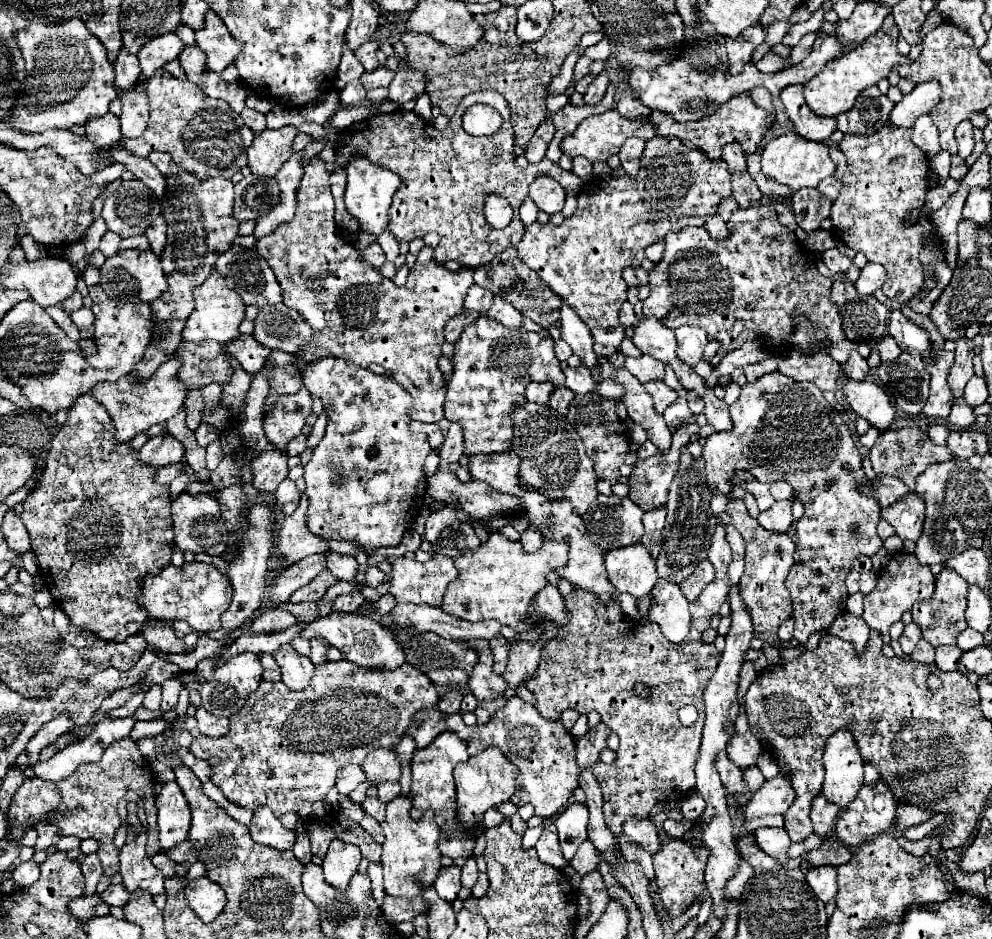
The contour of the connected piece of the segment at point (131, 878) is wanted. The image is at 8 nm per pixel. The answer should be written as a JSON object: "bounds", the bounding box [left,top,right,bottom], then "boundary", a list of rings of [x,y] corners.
{"bounds":[120,840,164,896],"boundary":[[[142,840],[124,844],[120,850],[120,874],[128,892],[146,890],[154,896],[164,892],[164,876],[152,866],[144,846]]]}

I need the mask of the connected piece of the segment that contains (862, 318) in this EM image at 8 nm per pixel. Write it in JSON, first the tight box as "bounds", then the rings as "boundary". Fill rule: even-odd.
{"bounds":[818,262,888,346],"boundary":[[[818,262],[818,270],[826,278],[832,278],[832,302],[836,304],[840,316],[842,316],[842,330],[846,334],[848,340],[856,342],[856,344],[868,344],[874,346],[880,342],[880,338],[886,332],[886,320],[888,320],[888,308],[882,306],[872,294],[870,296],[860,296],[854,288],[854,282],[850,282],[846,278],[846,274],[834,274],[826,266],[824,262]]]}

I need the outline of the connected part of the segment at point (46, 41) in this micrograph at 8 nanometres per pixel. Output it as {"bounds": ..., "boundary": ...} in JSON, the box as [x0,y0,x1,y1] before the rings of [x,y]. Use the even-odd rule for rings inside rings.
{"bounds":[8,18,118,132],"boundary":[[[32,18],[30,26],[22,30],[18,36],[18,46],[26,60],[26,82],[20,92],[20,104],[14,104],[8,120],[10,128],[20,132],[44,132],[46,128],[70,128],[70,126],[84,126],[88,116],[104,116],[108,112],[110,100],[118,96],[114,86],[114,66],[106,58],[104,46],[88,34],[88,28],[78,18],[72,20],[46,20],[46,18]]]}

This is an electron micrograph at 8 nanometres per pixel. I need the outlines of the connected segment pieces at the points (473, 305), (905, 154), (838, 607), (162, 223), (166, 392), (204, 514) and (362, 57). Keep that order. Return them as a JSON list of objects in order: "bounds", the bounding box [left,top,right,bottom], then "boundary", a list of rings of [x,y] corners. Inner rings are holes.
[{"bounds":[464,284,494,312],"boundary":[[[474,284],[474,286],[472,286],[472,290],[468,290],[468,296],[466,296],[466,302],[464,302],[464,306],[466,306],[468,310],[486,312],[486,310],[490,310],[492,302],[494,302],[494,296],[492,296],[492,292],[488,292],[486,288],[482,288],[482,286]]]},{"bounds":[832,124,930,304],"boundary":[[[886,124],[876,134],[846,134],[840,142],[840,150],[846,154],[848,172],[842,176],[840,196],[832,204],[832,232],[852,250],[862,250],[870,262],[878,262],[886,268],[888,280],[882,286],[884,294],[890,300],[906,304],[920,288],[922,288],[922,264],[918,260],[918,252],[922,250],[922,236],[930,230],[928,222],[914,224],[914,228],[906,228],[904,220],[914,208],[924,206],[926,198],[926,176],[928,176],[928,158],[926,154],[914,146],[910,140],[912,128]]]},{"bounds":[702,372,882,642],"boundary":[[[780,372],[764,374],[756,382],[742,386],[740,398],[730,406],[730,418],[734,424],[732,430],[714,432],[706,438],[702,448],[708,490],[728,496],[736,488],[730,478],[738,470],[752,470],[762,483],[784,478],[800,496],[798,500],[804,504],[804,518],[796,522],[796,552],[794,564],[786,578],[786,588],[792,596],[794,608],[794,638],[798,642],[806,642],[812,632],[828,628],[840,614],[846,612],[848,592],[844,580],[852,570],[852,560],[858,556],[872,556],[882,546],[882,540],[876,532],[880,522],[880,506],[876,498],[864,498],[862,494],[856,494],[856,482],[864,482],[866,478],[860,466],[860,452],[840,412],[824,400],[822,392],[814,384],[800,384],[800,388],[796,388],[796,382],[790,376]]]},{"bounds":[146,214,166,254],"boundary":[[[160,214],[156,220],[154,220],[154,224],[146,230],[146,238],[150,240],[150,248],[152,248],[152,252],[154,254],[162,254],[162,250],[164,250],[164,242],[166,242],[166,220],[164,220],[164,216]]]},{"bounds":[90,352,188,442],"boundary":[[[174,352],[168,356],[166,362],[162,362],[158,366],[158,370],[148,378],[148,380],[138,380],[134,374],[126,374],[124,378],[120,378],[118,382],[98,382],[90,392],[92,396],[108,410],[110,418],[114,420],[116,426],[116,440],[118,442],[128,442],[132,440],[136,434],[148,430],[150,426],[158,424],[158,422],[166,422],[172,416],[176,416],[182,406],[184,406],[184,398],[188,394],[186,384],[178,378],[178,370],[180,370],[182,358]]]},{"bounds":[172,494,228,556],"boundary":[[[180,494],[172,502],[172,528],[174,528],[174,546],[180,550],[192,550],[194,554],[198,552],[208,552],[220,556],[228,546],[222,544],[222,540],[228,540],[228,528],[220,512],[220,502],[216,502],[214,496],[208,494]]]},{"bounds":[354,38,380,70],"boundary":[[[370,38],[360,48],[354,50],[354,56],[362,62],[364,70],[376,70],[380,66],[378,60],[376,60],[376,50],[378,50],[378,42],[374,38]]]}]

